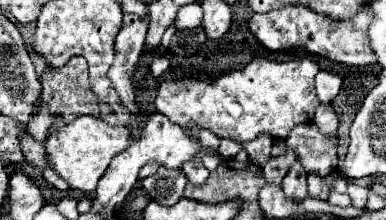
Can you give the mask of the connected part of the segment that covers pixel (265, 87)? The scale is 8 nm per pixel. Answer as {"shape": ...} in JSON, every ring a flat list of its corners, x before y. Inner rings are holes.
{"shape":[[296,57,290,62,254,58,242,70,228,72,214,84,194,80,162,82,156,88,154,108,166,114,174,124,180,124,192,138,198,138,198,132,188,126,190,120,194,120,198,128,238,142,250,142,262,132,284,140,294,126,312,122,314,110,320,104,314,88,314,76,318,72,320,66,309,57]]}

